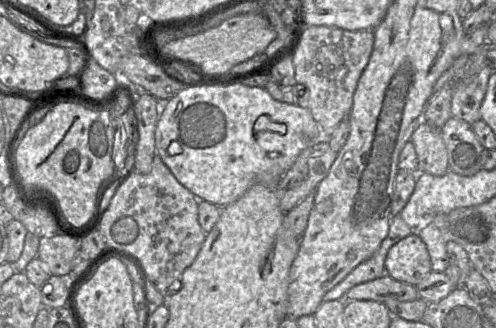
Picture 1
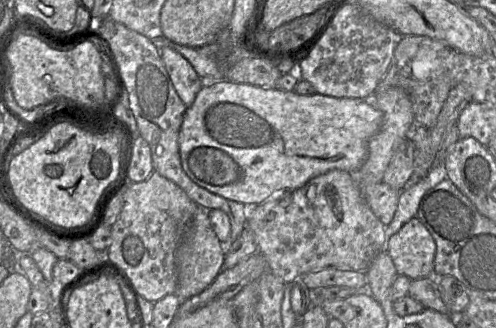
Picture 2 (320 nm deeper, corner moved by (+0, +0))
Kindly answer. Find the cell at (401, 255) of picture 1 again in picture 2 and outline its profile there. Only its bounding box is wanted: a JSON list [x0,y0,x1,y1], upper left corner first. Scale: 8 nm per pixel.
[385,218,436,280]

